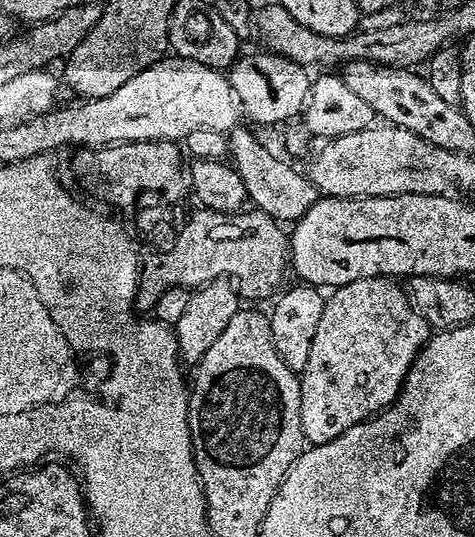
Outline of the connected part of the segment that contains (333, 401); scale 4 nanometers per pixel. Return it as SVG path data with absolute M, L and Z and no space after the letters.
M372 276L347 282L342 288L334 288L328 293L319 326L315 326L315 338L311 338L307 366L299 373L299 422L302 437L310 445L339 438L339 434L351 426L362 424L370 416L376 416L382 408L389 407L401 392L401 383L414 357L429 339L431 329L429 323L409 305L404 289L397 284L396 279L388 276Z

